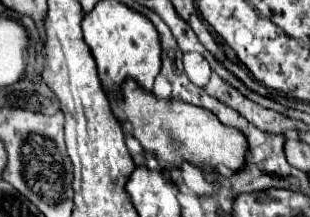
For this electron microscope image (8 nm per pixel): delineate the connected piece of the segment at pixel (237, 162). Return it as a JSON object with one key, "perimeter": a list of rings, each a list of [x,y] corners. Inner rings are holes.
{"perimeter":[[[134,81],[122,85],[122,95],[122,101],[112,99],[114,115],[118,119],[128,119],[134,125],[134,137],[146,151],[158,155],[160,167],[176,167],[180,161],[188,161],[196,167],[206,165],[216,169],[218,165],[224,165],[230,171],[238,171],[244,165],[248,147],[244,135],[238,129],[222,125],[212,111],[170,99],[158,99],[152,93],[144,93]],[[166,153],[170,161],[166,161]]]}

